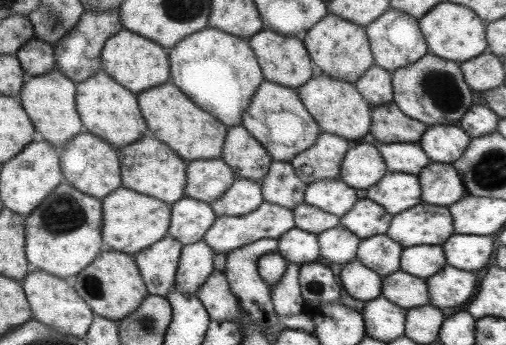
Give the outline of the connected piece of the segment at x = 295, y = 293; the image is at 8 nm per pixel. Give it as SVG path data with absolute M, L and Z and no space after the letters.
M287 263L281 279L269 286L270 299L276 314L290 316L302 312L305 302L300 294L298 270L296 264Z

